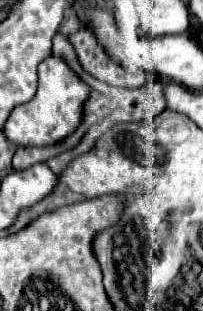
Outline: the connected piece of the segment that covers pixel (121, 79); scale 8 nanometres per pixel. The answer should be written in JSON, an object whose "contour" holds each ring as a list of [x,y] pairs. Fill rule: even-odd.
{"contour":[[[78,30],[76,34],[72,34],[70,44],[74,46],[74,52],[78,56],[80,66],[92,74],[94,78],[106,82],[108,86],[116,86],[116,88],[140,88],[146,80],[142,80],[140,74],[130,74],[124,68],[120,68],[116,62],[112,62],[104,48],[96,42],[94,34],[90,30]]]}

